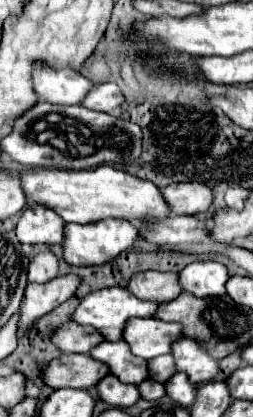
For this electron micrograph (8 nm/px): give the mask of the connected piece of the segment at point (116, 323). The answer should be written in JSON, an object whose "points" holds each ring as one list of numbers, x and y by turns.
{"points":[[114,286,114,288,104,288,104,290,96,290,96,292,86,294,82,298,82,302,78,304,78,308,74,310,74,314,70,316,70,320,78,322,82,326,92,326,94,330,100,330,104,340,116,342,116,340,122,340,122,328,124,328,128,318,154,316,156,308,158,308,156,302,144,302,144,300,136,298,134,294,130,294,128,290,124,290,120,286]]}

